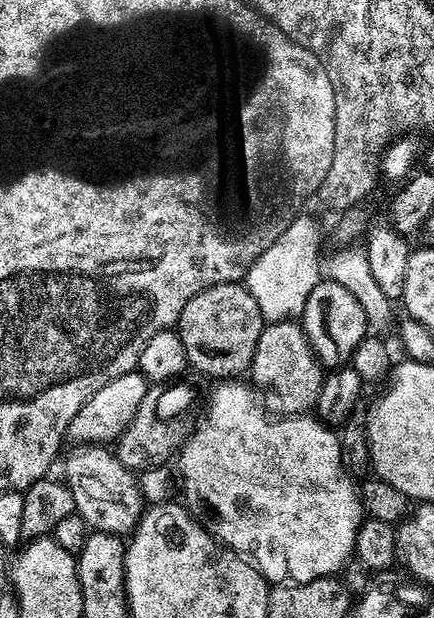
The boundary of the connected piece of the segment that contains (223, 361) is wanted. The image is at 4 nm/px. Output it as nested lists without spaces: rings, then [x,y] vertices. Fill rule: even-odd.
[[[238,282],[211,286],[199,294],[195,294],[185,303],[183,310],[178,312],[175,330],[183,342],[183,350],[187,350],[189,368],[192,371],[202,372],[205,376],[214,376],[214,381],[217,382],[229,382],[234,378],[244,377],[250,371],[260,334],[266,325],[267,321],[263,318],[255,298],[251,298],[244,283]]]

